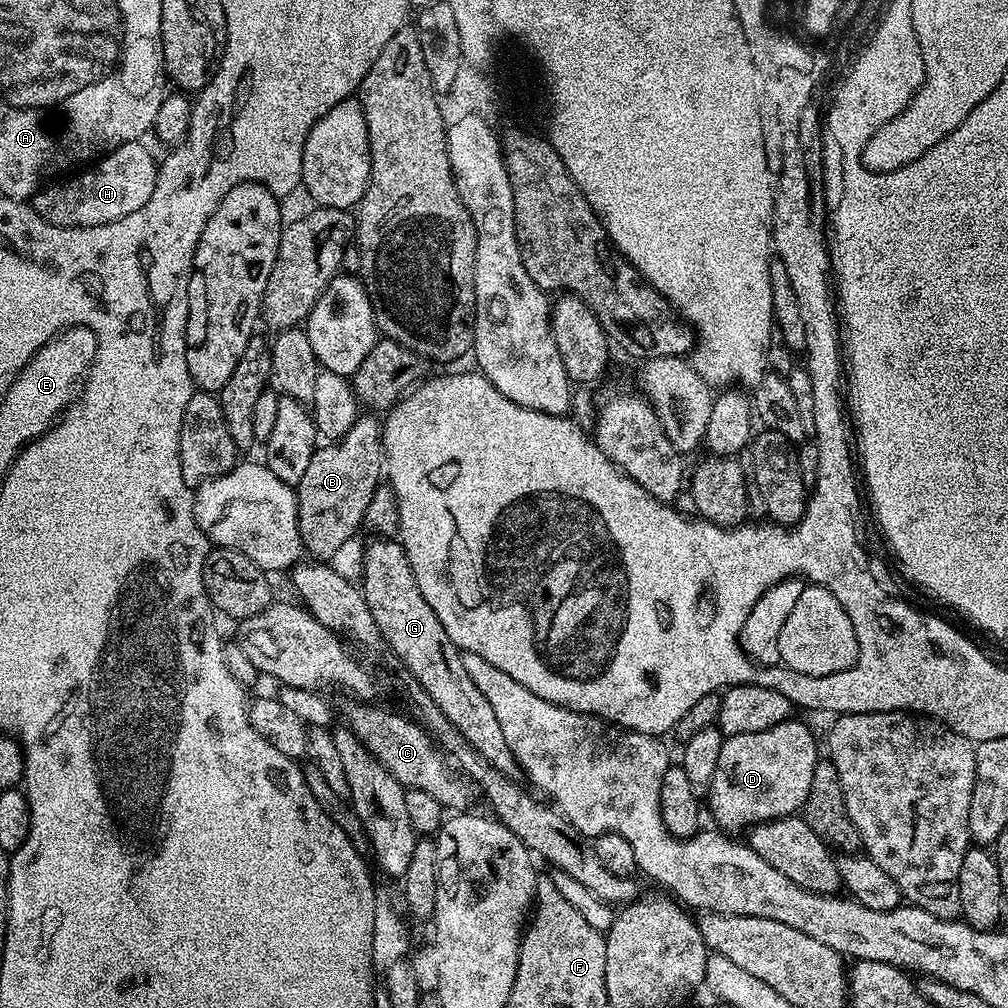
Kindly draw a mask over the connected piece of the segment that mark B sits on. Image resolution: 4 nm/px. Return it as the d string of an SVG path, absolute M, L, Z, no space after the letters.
M372 414L357 415L354 426L346 430L341 440L334 440L317 447L310 458L310 466L306 466L306 474L302 474L302 482L295 485L300 540L304 543L304 552L312 555L309 557L313 561L331 561L333 559L331 556L359 530L360 524L362 528L365 523L366 506L370 506L370 498L374 498L377 486L382 483L382 465L385 463L382 424L375 418L377 419Z

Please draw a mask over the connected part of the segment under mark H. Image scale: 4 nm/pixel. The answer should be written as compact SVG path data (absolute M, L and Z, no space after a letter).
M126 142L99 157L91 167L84 170L89 172L84 172L81 176L73 175L68 178L73 180L68 180L65 184L52 182L41 187L31 197L30 203L46 222L57 224L60 228L93 228L114 222L118 218L126 218L126 214L134 214L134 210L146 206L150 194L154 194L157 167L157 157L152 157L151 150L144 142Z

